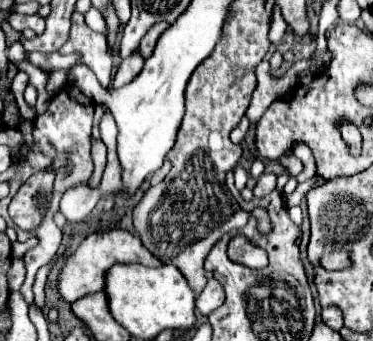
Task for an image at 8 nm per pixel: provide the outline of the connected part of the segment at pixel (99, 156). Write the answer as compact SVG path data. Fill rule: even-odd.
M91 135L91 143L91 155L94 163L94 171L88 186L90 186L90 188L96 188L96 186L100 184L100 180L106 166L107 147L101 140L95 139L93 135Z

